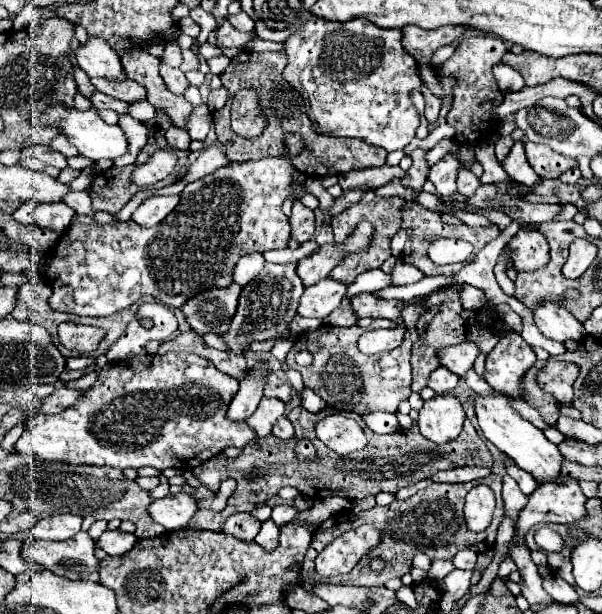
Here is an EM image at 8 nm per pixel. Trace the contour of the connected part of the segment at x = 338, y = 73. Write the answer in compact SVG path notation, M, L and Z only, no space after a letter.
M312 18L304 30L292 34L284 42L288 54L288 66L284 68L284 78L292 84L306 104L306 114L320 134L342 136L342 138L362 138L368 144L382 146L388 152L402 150L416 136L418 112L410 102L410 92L414 88L424 90L418 76L416 60L406 54L400 42L400 30L380 30L368 18L356 18L350 22L324 22L322 18Z

